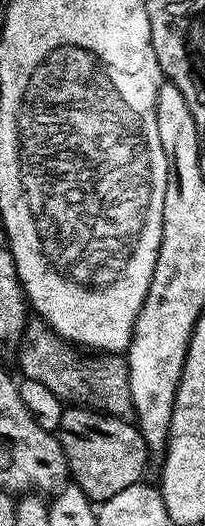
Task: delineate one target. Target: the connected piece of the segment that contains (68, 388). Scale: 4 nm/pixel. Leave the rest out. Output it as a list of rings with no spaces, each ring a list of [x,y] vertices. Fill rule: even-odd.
[[[27,321],[26,331],[16,347],[18,366],[22,369],[21,377],[44,384],[50,391],[56,392],[63,404],[99,410],[101,414],[110,414],[114,418],[133,419],[132,384],[125,357],[118,354],[102,354],[95,357],[98,358],[95,362],[81,362],[73,352],[75,353],[66,339],[51,330],[45,322]]]

